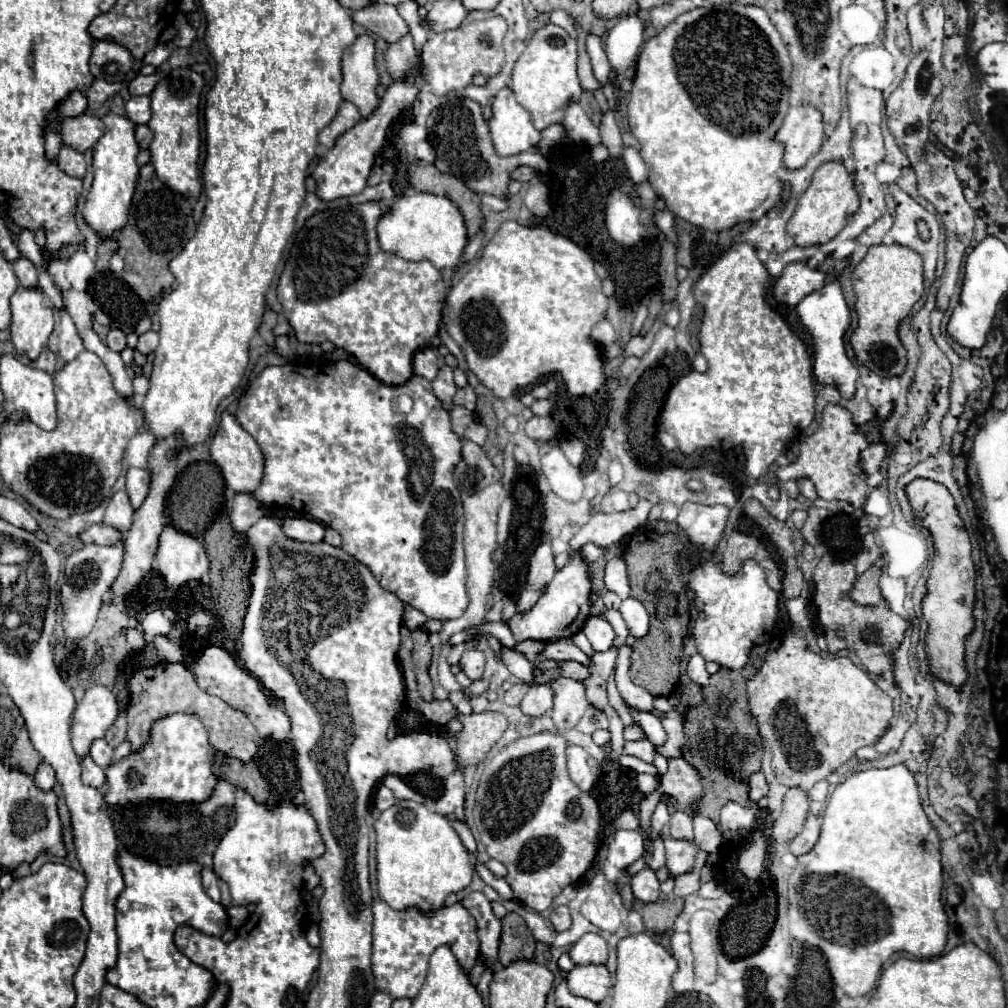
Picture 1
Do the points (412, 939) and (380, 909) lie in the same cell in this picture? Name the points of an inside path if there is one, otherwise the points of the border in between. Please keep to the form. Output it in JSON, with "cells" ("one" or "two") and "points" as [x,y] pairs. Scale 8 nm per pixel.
{"cells":"one","points":[[381,923]]}

